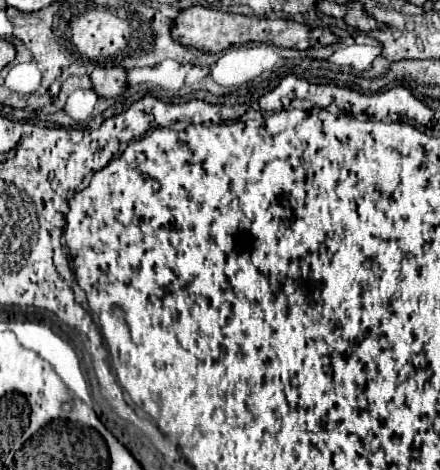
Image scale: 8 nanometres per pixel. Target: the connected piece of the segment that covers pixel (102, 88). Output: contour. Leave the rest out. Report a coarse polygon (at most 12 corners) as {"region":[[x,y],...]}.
{"region":[[95,67],[91,85],[99,97],[127,87],[123,67]]}

